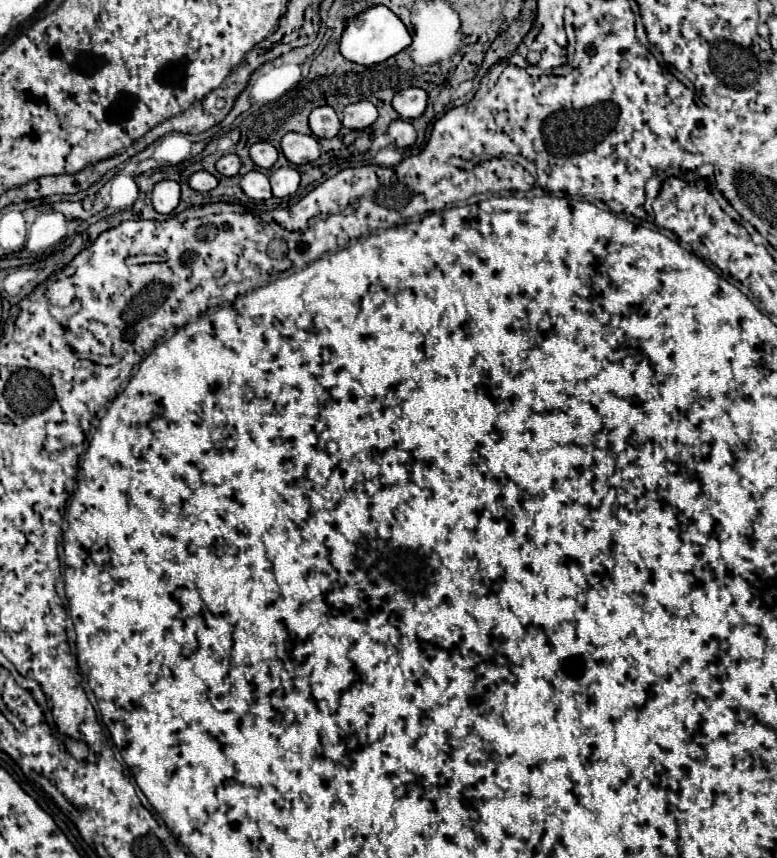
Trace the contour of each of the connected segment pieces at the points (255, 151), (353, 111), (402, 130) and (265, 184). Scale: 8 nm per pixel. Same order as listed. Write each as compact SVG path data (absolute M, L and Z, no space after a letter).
M267 142L253 144L251 150L249 150L249 154L251 154L251 160L255 162L257 168L269 170L277 162L277 150L271 144L267 144Z
M367 100L349 104L343 110L343 126L351 128L351 130L369 128L375 120L377 120L377 108L371 102L367 102Z
M395 120L393 124L389 124L389 130L387 130L387 136L391 140L391 144L399 146L399 148L405 148L405 146L411 146L415 142L415 128L409 120Z
M261 170L247 172L241 178L241 190L253 200L269 200L273 196L271 186L269 186L269 178Z

